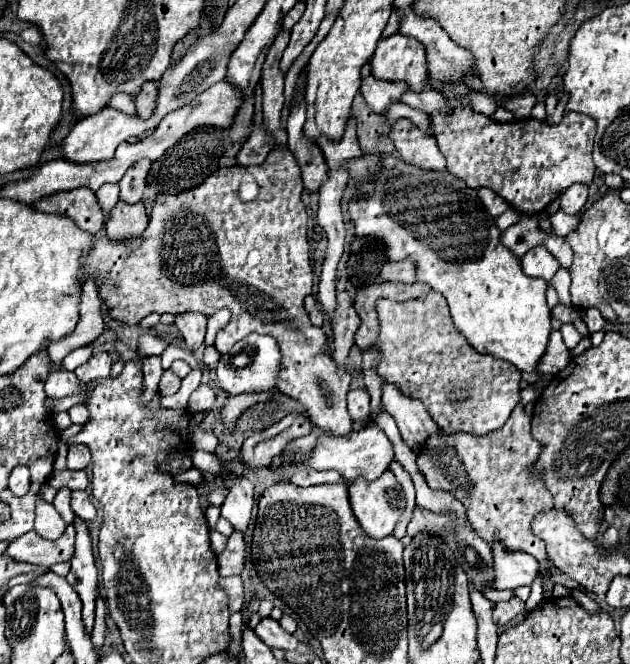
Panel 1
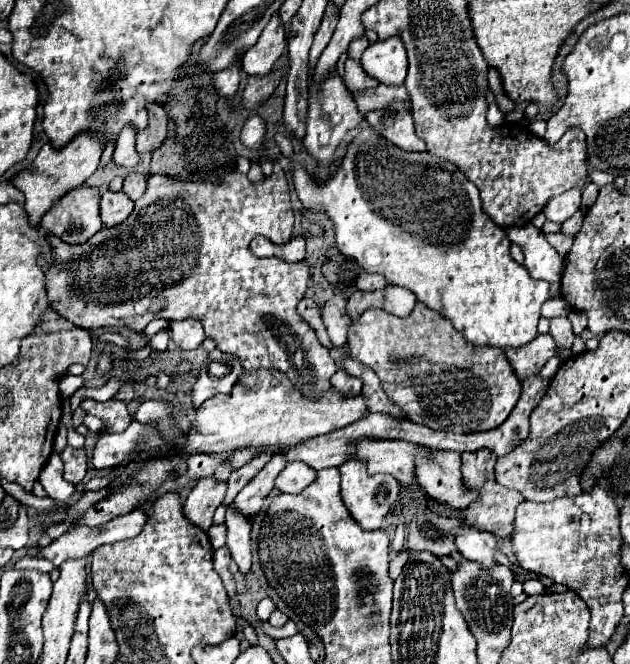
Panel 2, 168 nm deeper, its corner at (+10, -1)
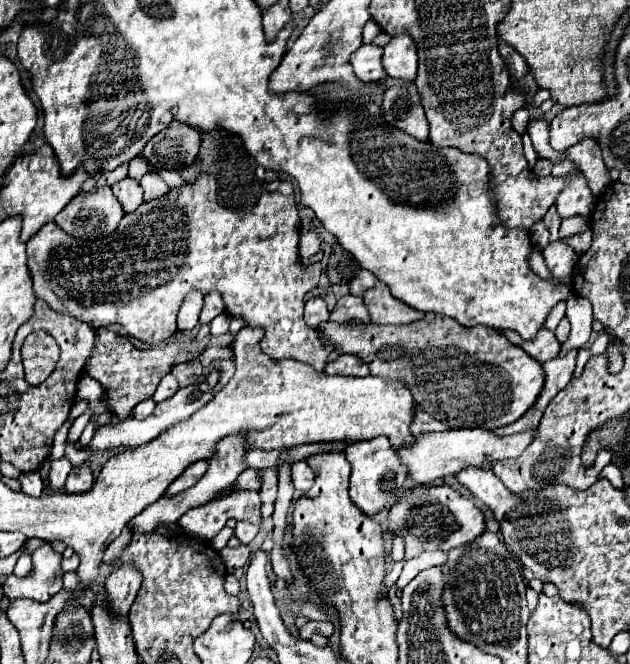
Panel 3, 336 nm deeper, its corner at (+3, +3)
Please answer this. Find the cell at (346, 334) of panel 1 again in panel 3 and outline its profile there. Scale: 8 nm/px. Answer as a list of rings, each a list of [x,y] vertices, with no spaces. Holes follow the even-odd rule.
[[[342,296],[338,302],[336,302],[336,308],[330,312],[330,320],[336,320],[336,322],[362,322],[362,324],[368,324],[370,322],[370,314],[368,314],[368,308],[362,300],[362,296]]]

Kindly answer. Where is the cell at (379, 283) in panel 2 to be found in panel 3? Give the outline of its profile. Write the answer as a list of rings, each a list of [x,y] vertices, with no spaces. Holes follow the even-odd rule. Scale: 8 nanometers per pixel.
[[[360,270],[360,272],[354,276],[354,280],[350,282],[350,294],[362,296],[362,292],[368,290],[368,288],[372,288],[374,282],[376,282],[376,276],[372,276],[372,272]]]

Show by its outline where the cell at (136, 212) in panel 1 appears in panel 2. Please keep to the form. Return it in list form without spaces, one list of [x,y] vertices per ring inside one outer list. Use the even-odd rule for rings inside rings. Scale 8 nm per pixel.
[[[105,192],[101,196],[101,220],[105,228],[113,228],[127,220],[127,216],[133,212],[133,200],[129,200],[123,192]]]

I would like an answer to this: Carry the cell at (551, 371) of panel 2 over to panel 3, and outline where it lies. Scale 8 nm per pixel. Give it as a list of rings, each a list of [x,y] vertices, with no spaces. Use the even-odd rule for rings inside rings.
[[[572,292],[568,296],[566,318],[572,324],[572,332],[570,338],[562,344],[559,356],[565,356],[569,350],[582,348],[588,342],[592,334],[592,304],[586,298]]]

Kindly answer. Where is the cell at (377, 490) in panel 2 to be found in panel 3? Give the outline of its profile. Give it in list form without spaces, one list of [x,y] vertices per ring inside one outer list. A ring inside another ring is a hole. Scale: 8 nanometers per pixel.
[[[378,436],[376,440],[366,440],[360,444],[348,444],[344,454],[352,464],[350,498],[366,516],[374,516],[390,502],[390,498],[394,496],[394,490],[402,486],[402,482],[408,476],[408,468],[402,464],[400,456],[392,450],[386,436]]]

